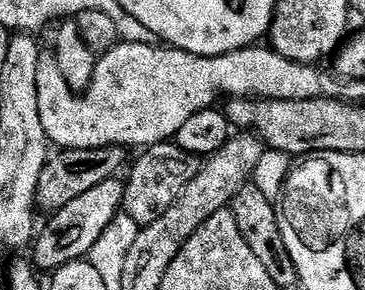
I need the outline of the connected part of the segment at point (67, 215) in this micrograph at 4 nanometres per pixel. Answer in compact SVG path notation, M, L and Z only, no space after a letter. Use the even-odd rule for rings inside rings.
M119 178L101 182L101 186L93 186L93 190L73 198L73 202L69 202L69 206L54 213L48 219L51 221L44 228L42 225L41 231L33 241L33 249L35 248L33 263L36 269L51 274L55 269L65 266L69 262L84 259L93 244L101 238L101 234L105 233L105 228L121 212L123 185L124 181Z

